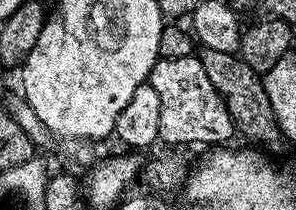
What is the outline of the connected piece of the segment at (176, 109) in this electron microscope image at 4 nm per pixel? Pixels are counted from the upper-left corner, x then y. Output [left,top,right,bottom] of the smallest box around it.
[149,56,236,148]

